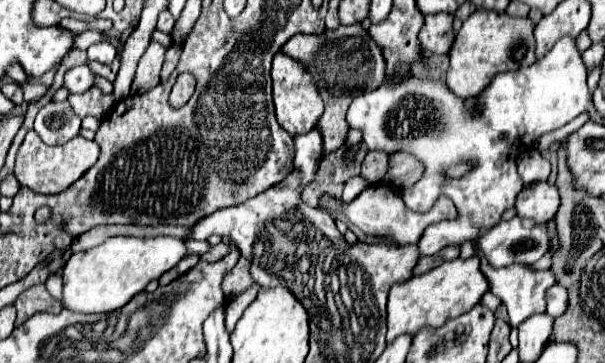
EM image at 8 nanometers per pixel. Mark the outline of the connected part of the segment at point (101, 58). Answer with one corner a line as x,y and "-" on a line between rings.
101,42
101,44
91,46
91,48
87,50
87,54
89,54
91,60
97,60
97,62
101,62
101,64
111,64
111,62
115,60
115,56
117,56
115,48
113,48
111,44
107,44
107,42

